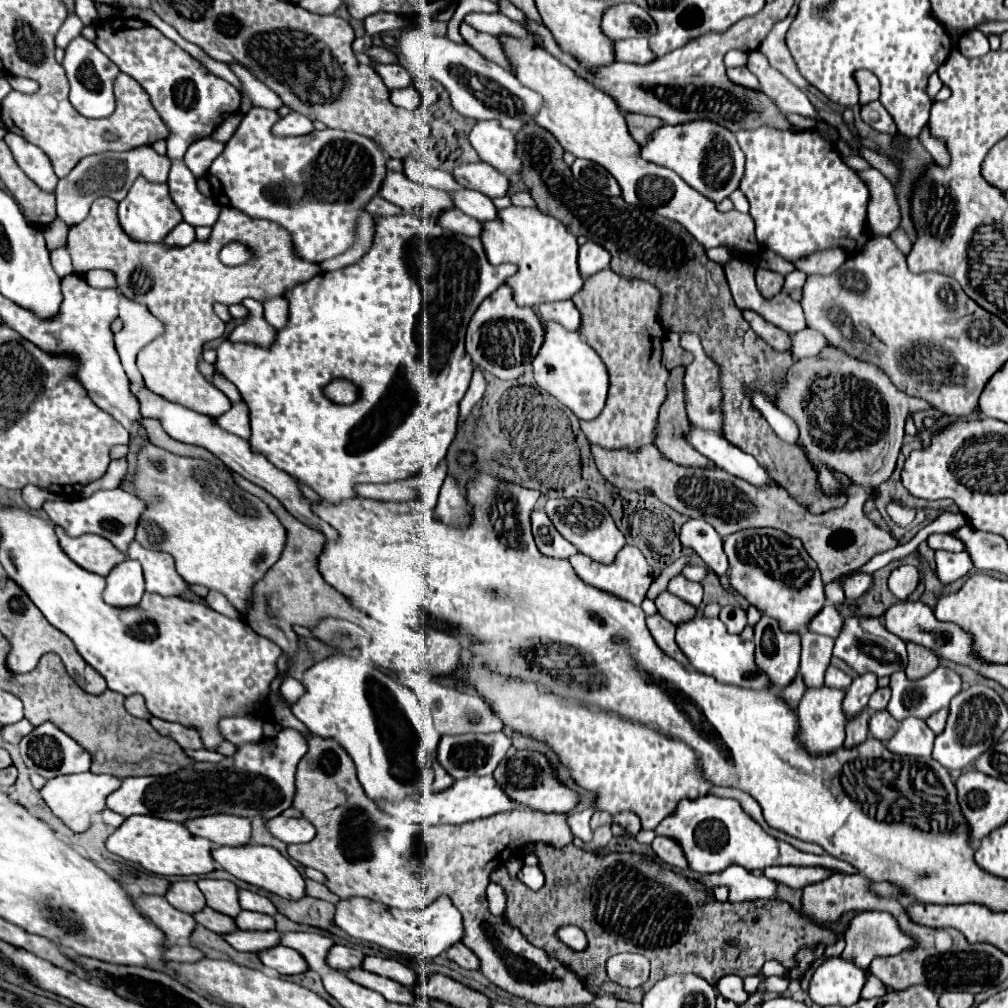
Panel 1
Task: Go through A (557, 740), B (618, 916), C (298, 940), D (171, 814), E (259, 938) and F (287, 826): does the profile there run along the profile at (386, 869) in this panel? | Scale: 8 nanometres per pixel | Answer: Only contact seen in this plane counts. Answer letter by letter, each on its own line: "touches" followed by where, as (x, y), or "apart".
A: touches (570, 828)
B: touches (549, 956)
C: apart
D: touches (296, 770)
E: apart
F: touches (312, 838)

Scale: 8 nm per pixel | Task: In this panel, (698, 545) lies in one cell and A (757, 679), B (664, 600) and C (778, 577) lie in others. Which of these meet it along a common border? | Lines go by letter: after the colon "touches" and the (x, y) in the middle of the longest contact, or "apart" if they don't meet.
A: apart
B: apart
C: touches (728, 565)

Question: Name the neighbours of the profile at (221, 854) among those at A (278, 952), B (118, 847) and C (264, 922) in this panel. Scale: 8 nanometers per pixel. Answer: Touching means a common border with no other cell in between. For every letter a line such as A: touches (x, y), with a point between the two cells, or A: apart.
A: apart
B: touches (213, 857)
C: apart

